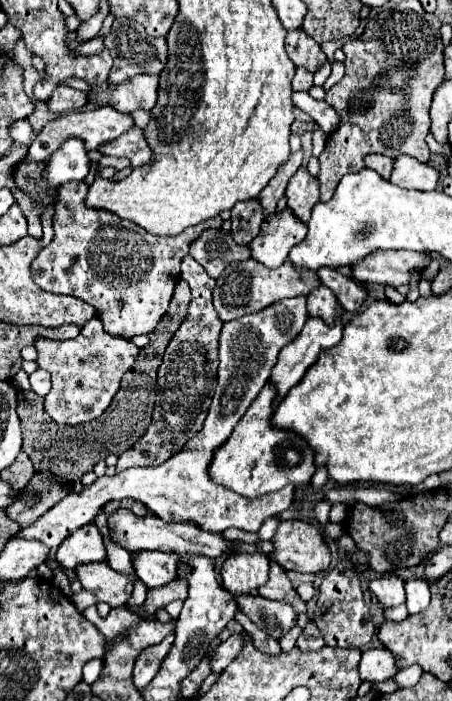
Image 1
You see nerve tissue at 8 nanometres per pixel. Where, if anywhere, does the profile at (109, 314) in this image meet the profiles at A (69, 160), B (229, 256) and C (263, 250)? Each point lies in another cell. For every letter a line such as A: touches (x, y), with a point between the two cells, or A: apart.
A: touches (70, 181)
B: touches (198, 235)
C: apart

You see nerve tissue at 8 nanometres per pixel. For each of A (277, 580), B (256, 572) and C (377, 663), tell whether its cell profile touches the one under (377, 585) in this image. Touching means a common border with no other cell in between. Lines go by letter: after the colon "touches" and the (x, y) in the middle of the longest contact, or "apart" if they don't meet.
A: apart
B: apart
C: apart

